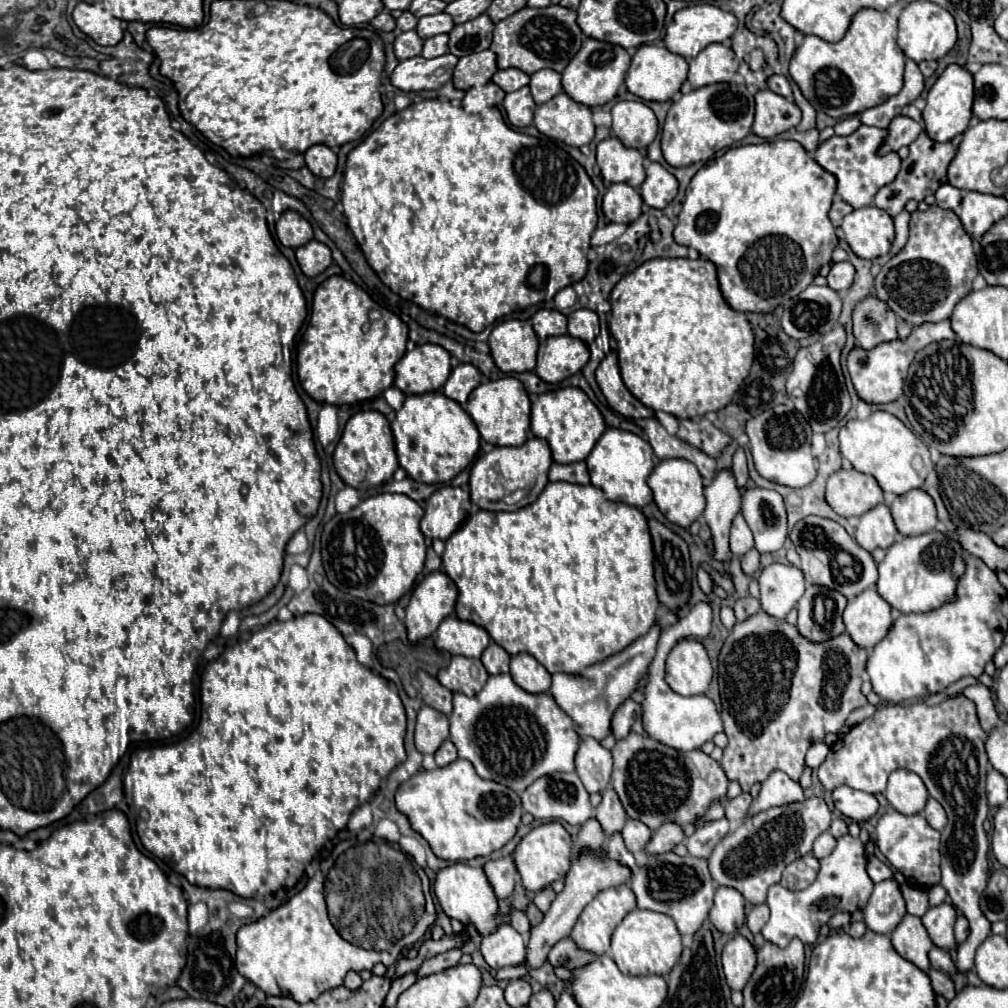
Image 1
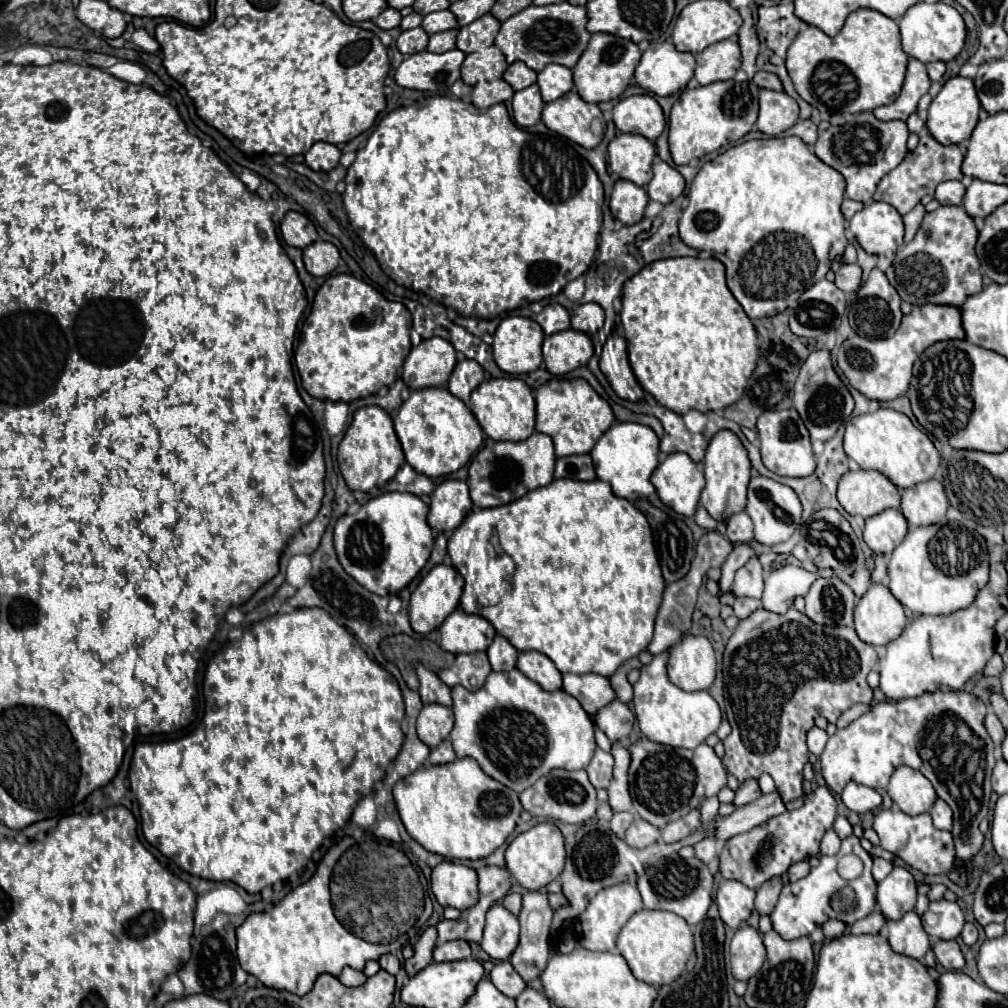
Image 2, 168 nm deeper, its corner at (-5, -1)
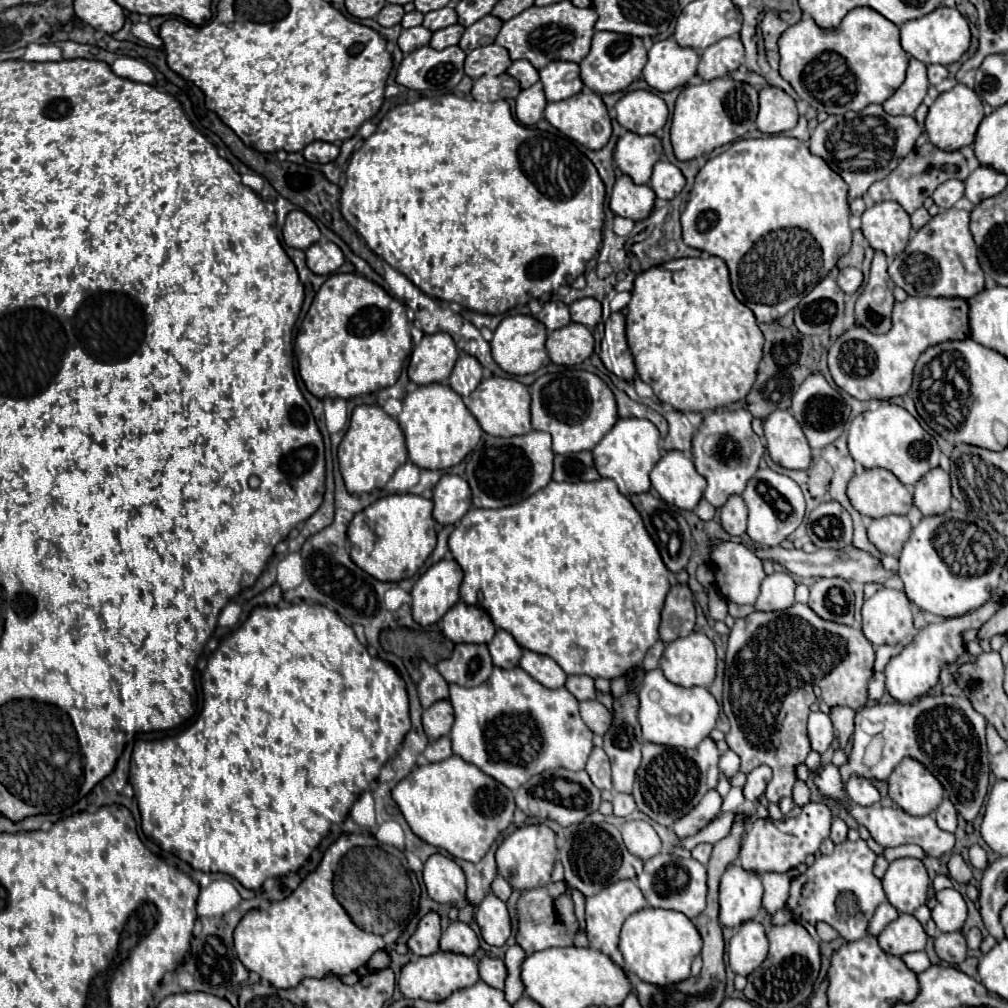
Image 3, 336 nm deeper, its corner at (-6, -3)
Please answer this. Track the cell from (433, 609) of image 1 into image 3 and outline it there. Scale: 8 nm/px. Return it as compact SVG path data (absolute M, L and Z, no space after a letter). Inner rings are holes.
M441 560L433 564L411 590L413 620L421 626L439 622L459 600L461 582L463 570L455 560Z

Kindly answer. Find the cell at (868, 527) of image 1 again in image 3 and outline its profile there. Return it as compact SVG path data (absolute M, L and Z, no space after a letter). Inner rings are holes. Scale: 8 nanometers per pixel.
M883 516L871 522L867 528L867 536L871 544L881 552L889 556L899 556L903 542L911 534L911 524L907 516Z

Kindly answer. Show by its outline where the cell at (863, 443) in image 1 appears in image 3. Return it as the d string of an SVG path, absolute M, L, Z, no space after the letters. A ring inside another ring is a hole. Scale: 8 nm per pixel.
M881 402L877 410L867 410L853 418L849 426L849 454L863 468L885 468L893 472L905 486L913 486L923 474L937 468L941 456L935 438L905 408L889 402Z

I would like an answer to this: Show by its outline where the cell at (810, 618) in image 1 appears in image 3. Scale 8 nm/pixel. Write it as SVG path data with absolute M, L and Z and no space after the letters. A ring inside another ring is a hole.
M819 578L807 606L823 620L853 626L853 590L843 578Z

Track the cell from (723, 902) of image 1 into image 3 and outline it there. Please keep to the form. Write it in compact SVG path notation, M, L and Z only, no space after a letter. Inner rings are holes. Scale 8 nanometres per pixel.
M731 864L719 884L719 920L723 926L737 928L753 920L761 908L761 878L745 872L739 864Z

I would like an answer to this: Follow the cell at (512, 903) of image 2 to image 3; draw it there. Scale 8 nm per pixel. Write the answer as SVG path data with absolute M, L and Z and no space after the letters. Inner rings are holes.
M497 876L495 882L493 882L493 894L495 894L497 898L501 898L503 902L507 902L507 900L511 898L511 892L513 892L513 888L509 886L509 882L505 882L505 878Z

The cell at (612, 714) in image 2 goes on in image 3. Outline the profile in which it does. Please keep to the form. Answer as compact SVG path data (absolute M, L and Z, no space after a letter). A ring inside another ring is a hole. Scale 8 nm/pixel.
M585 700L579 704L581 708L581 716L585 720L585 724L595 732L595 734L605 734L605 730L609 730L609 726L613 724L613 714L597 700Z

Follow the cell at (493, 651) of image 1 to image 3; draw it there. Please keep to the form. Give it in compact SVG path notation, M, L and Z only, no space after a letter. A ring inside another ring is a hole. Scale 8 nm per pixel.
M497 630L497 634L489 642L489 652L493 656L495 666L511 670L511 668L515 668L519 664L523 648L515 642L515 638L509 632Z

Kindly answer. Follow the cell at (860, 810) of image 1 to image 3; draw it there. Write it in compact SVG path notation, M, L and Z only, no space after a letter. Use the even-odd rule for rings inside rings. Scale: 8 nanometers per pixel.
M853 776L845 784L845 792L847 792L849 800L855 802L855 804L859 804L859 806L873 806L873 804L877 804L881 800L877 788L867 778Z

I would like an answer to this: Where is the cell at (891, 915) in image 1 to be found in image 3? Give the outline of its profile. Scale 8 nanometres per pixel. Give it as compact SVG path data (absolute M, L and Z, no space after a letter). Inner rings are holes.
M917 858L893 860L883 876L883 890L897 912L915 912L927 900L927 870Z

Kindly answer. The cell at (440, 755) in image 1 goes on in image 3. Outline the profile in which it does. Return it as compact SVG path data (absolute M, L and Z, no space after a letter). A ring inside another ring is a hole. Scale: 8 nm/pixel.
M447 736L435 740L435 742L429 742L429 746L425 748L423 756L429 760L429 762L441 762L441 760L447 760L449 756L453 756L451 752L451 740Z

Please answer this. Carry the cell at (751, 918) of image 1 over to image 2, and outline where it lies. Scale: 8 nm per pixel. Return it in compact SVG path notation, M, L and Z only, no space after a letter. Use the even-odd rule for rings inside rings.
M770 878L756 890L756 910L758 914L770 914L778 902L778 894L782 888L782 878Z

